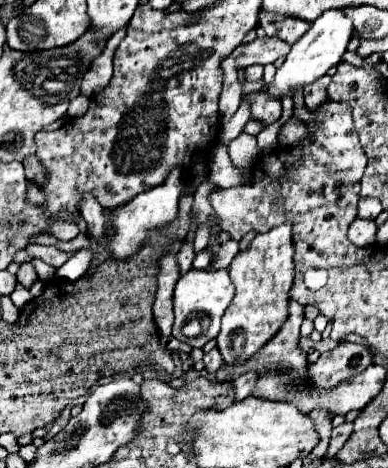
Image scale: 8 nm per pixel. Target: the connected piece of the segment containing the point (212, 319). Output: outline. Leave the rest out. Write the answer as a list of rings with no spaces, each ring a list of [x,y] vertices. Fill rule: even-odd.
[[[191,269],[185,275],[181,275],[181,279],[177,281],[175,287],[175,297],[173,297],[173,309],[175,309],[175,323],[173,323],[173,337],[191,345],[191,347],[203,347],[205,343],[209,343],[211,339],[217,337],[219,333],[219,325],[221,325],[221,317],[225,313],[225,309],[229,307],[229,303],[233,301],[233,293],[235,293],[235,285],[229,279],[227,269],[221,271],[197,271]],[[191,317],[205,317],[203,321],[203,333],[195,339],[189,339],[183,335],[181,327],[191,319]]]

